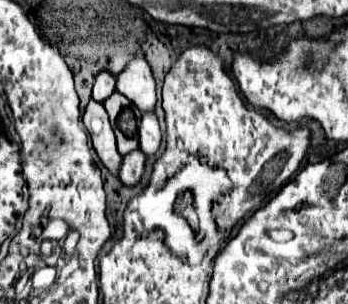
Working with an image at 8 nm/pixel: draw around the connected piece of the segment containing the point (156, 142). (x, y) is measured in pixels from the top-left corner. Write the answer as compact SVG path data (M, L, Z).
M144 114L142 116L138 134L140 134L140 150L146 156L154 156L158 152L158 148L160 148L160 140L162 140L156 114Z

